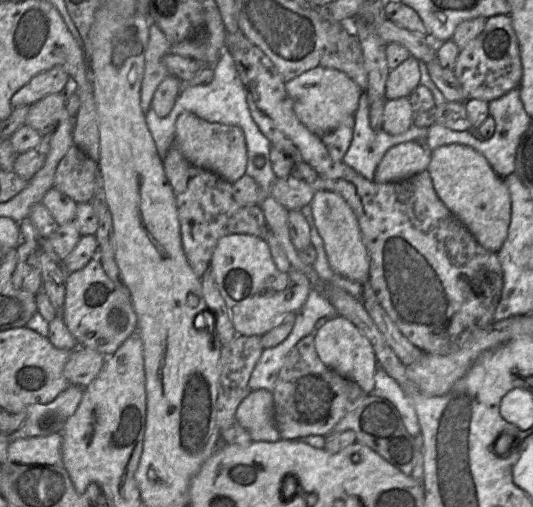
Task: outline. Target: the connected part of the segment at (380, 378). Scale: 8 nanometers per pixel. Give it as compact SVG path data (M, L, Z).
M380 365L375 373L375 385L372 394L388 399L398 409L408 433L415 437L421 432L418 416L411 399L401 386Z

